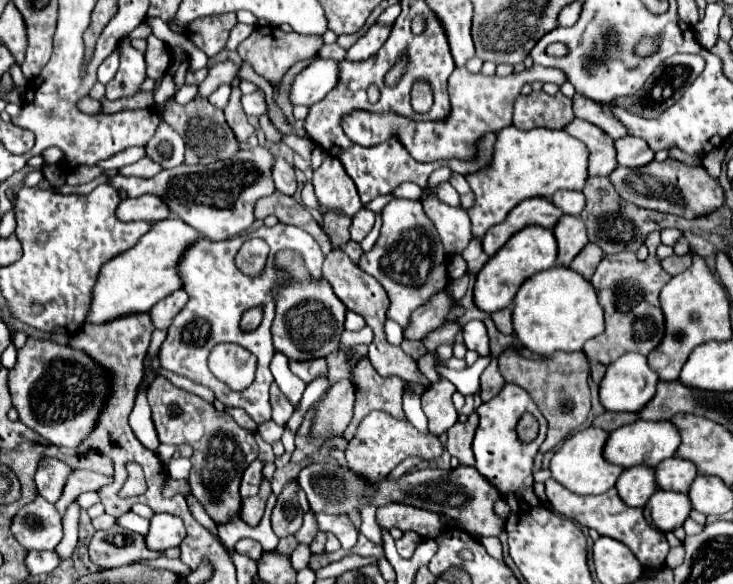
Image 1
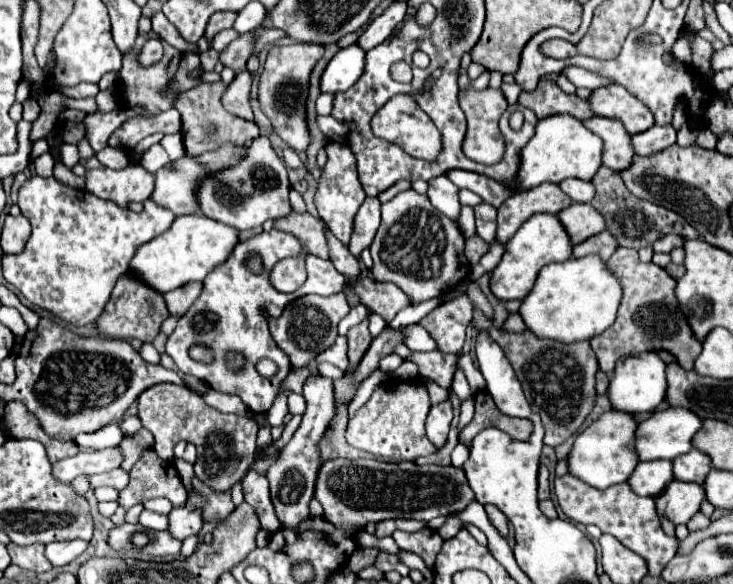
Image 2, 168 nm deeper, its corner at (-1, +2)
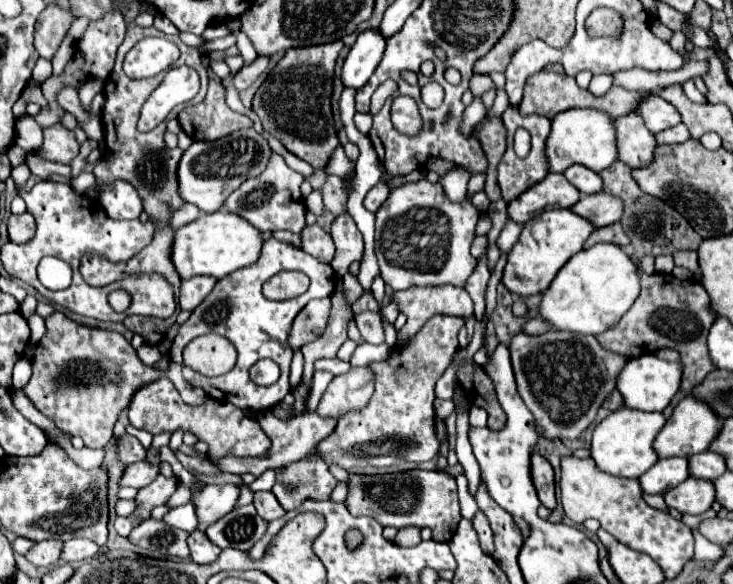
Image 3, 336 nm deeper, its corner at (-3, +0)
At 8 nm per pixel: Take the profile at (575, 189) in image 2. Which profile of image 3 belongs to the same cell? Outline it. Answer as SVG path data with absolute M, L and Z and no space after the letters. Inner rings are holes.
M572 164L564 176L582 192L582 194L596 194L602 192L602 178L598 172L582 166L582 164Z

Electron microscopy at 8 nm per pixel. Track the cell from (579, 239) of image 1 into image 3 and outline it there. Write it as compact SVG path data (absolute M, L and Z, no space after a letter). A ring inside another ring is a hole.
M598 192L598 194L582 196L572 210L576 214L584 216L586 220L590 220L594 226L602 228L602 226L608 226L608 224L618 222L622 218L624 202L618 196Z

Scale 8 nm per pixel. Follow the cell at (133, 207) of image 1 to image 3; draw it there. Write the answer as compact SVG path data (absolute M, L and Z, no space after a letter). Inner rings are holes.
M246 128L240 132L234 132L230 136L218 138L214 142L194 142L182 156L180 168L178 168L178 180L180 180L180 196L196 204L202 212L216 212L224 206L226 198L240 188L240 184L248 178L256 178L266 170L266 164L270 160L272 148L268 140L258 134L254 128Z

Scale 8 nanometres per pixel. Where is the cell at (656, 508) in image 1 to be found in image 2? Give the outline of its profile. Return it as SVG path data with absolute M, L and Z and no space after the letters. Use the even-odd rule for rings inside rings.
M672 480L662 494L656 496L656 510L674 524L686 524L700 508L704 490L700 484Z

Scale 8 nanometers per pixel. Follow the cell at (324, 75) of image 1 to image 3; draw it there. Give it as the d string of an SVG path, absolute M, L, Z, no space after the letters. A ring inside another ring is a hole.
M378 28L362 30L342 66L344 86L356 90L362 88L374 74L376 66L380 64L384 50L386 50L386 38Z

